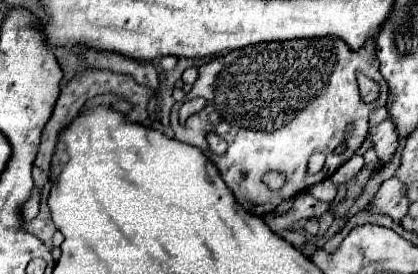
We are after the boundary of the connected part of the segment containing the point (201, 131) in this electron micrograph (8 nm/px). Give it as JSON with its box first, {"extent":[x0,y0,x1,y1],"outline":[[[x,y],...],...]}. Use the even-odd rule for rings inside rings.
{"extent":[171,37,387,217],"outline":[[[339,37],[271,41],[271,45],[249,45],[247,49],[231,51],[201,65],[193,89],[171,109],[171,127],[177,141],[193,145],[207,155],[243,209],[263,217],[283,199],[295,197],[311,185],[325,181],[343,163],[347,163],[365,141],[369,113],[385,101],[387,83],[379,73],[373,39],[365,41],[365,45],[357,51],[351,51],[345,41],[339,41]],[[357,73],[363,73],[379,83],[381,93],[377,101],[365,103],[361,99]],[[193,97],[205,97],[207,107],[201,113],[191,115],[185,125],[181,125],[179,107]],[[349,125],[353,129],[345,133]],[[209,133],[217,133],[229,143],[227,155],[217,157],[209,151]],[[343,141],[347,141],[345,153],[335,155],[335,147]],[[313,153],[325,153],[327,163],[323,171],[309,175],[307,159]],[[267,171],[279,171],[287,177],[283,189],[271,191],[261,181]]]}

